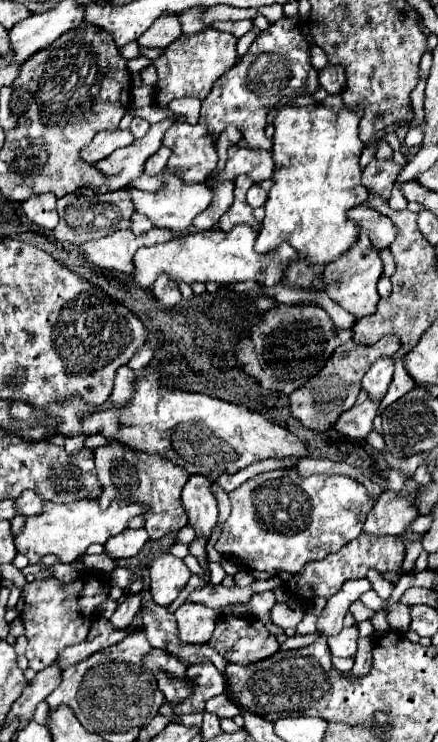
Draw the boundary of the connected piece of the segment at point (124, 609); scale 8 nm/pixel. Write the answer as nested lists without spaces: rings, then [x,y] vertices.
[[[128,595],[122,605],[116,607],[116,611],[110,617],[110,623],[114,629],[126,629],[132,625],[132,619],[140,611],[140,595]]]

